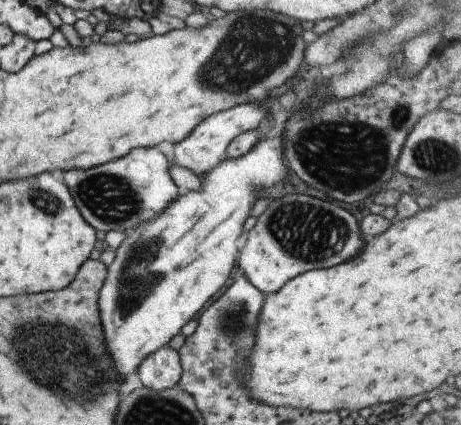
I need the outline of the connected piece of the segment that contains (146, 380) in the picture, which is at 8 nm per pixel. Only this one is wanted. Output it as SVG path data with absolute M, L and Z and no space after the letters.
M168 345L146 357L136 372L140 382L153 391L174 387L181 377L181 364L177 352Z

